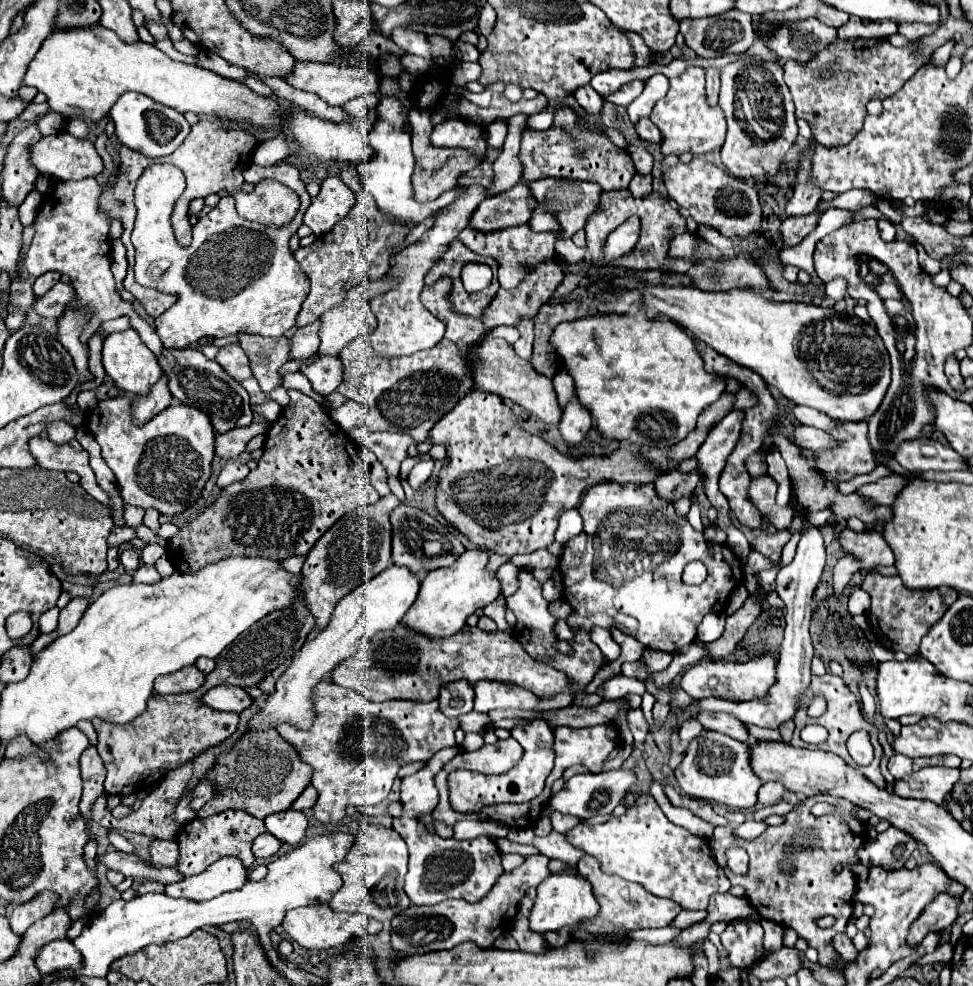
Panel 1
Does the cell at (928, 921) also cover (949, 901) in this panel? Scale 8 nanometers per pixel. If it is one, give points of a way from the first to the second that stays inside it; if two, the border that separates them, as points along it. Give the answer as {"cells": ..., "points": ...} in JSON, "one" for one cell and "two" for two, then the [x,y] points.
{"cells":"one","points":[[937,909]]}

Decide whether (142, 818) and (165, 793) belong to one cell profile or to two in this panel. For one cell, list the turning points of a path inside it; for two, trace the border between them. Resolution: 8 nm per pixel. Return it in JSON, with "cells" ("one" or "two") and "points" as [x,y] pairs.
{"cells":"one","points":[[148,802]]}

